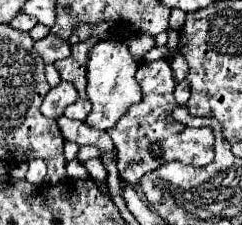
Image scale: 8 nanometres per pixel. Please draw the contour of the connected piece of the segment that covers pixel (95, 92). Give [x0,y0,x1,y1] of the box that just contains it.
[86,39,140,129]

